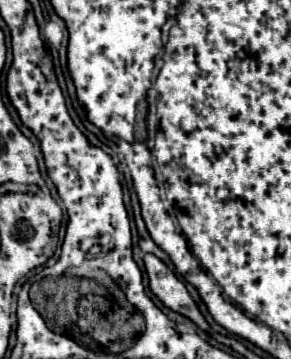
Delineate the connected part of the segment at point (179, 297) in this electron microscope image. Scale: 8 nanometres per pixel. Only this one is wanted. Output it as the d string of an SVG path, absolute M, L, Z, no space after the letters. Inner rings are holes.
M145 253L143 263L145 263L147 277L149 277L149 289L159 297L159 301L165 307L169 307L169 309L181 313L183 317L191 319L201 331L209 331L209 323L201 315L201 311L197 309L191 295L187 293L185 283L179 281L173 275L173 271L159 257L155 257L151 253Z

